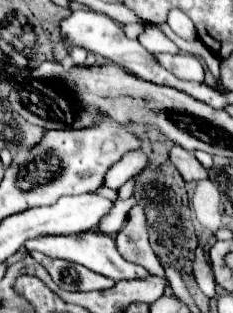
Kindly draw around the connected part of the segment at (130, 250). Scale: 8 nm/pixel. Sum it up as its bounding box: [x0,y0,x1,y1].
[117,205,165,277]

